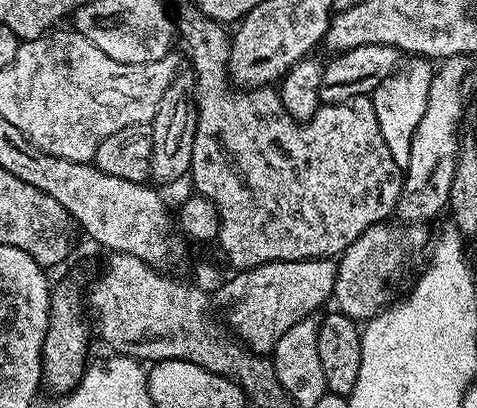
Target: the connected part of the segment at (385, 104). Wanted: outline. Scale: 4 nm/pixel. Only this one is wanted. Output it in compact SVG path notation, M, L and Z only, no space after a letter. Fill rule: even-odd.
M412 57L393 75L386 77L382 85L372 90L370 98L374 105L374 117L378 117L378 129L382 129L382 141L386 141L390 157L394 157L401 169L407 167L410 161L410 145L414 141L418 121L422 121L422 113L426 113L426 101L430 97L430 81L433 74L434 67L429 60Z

